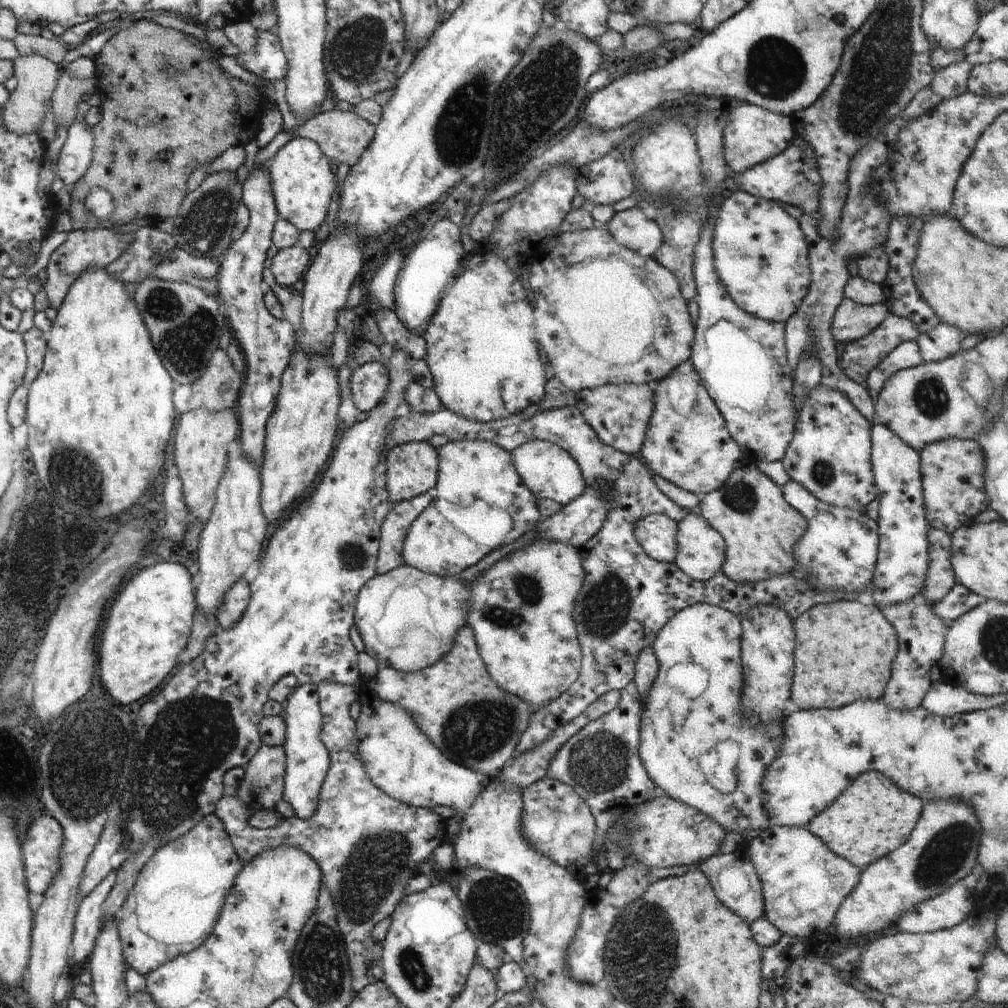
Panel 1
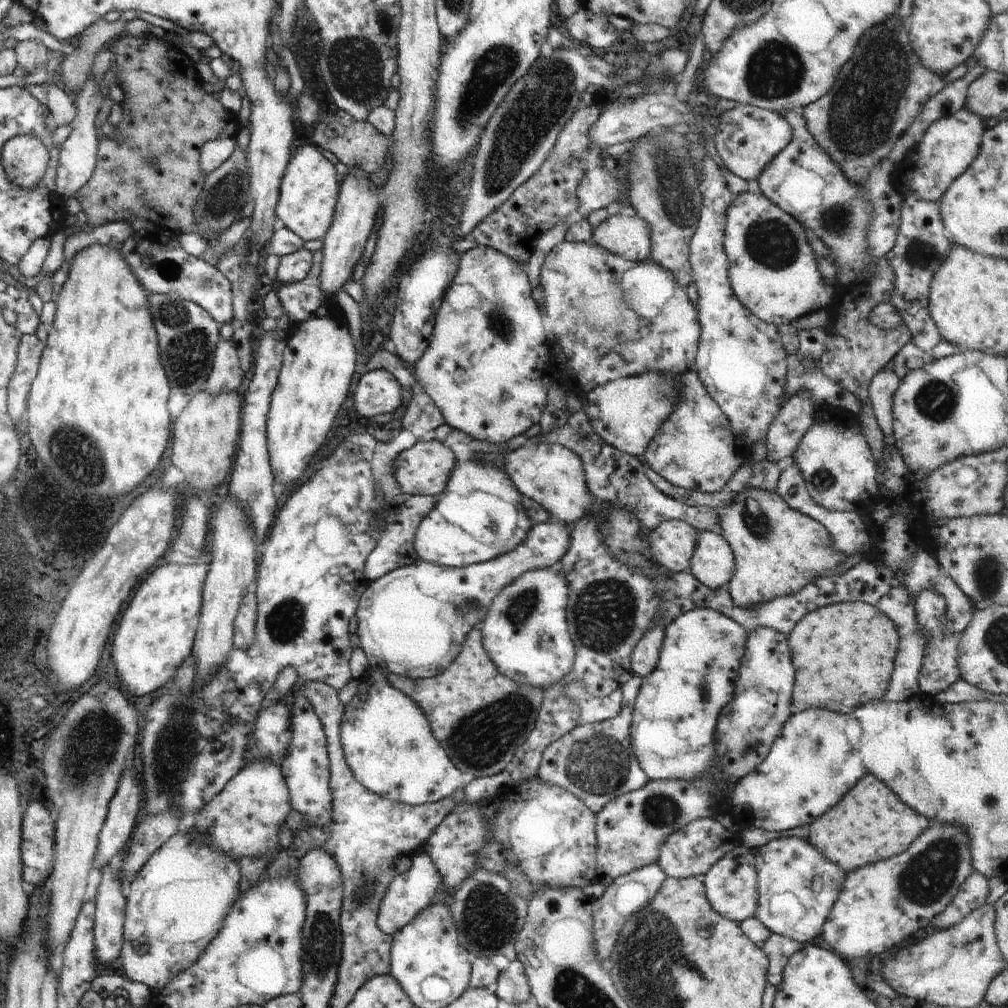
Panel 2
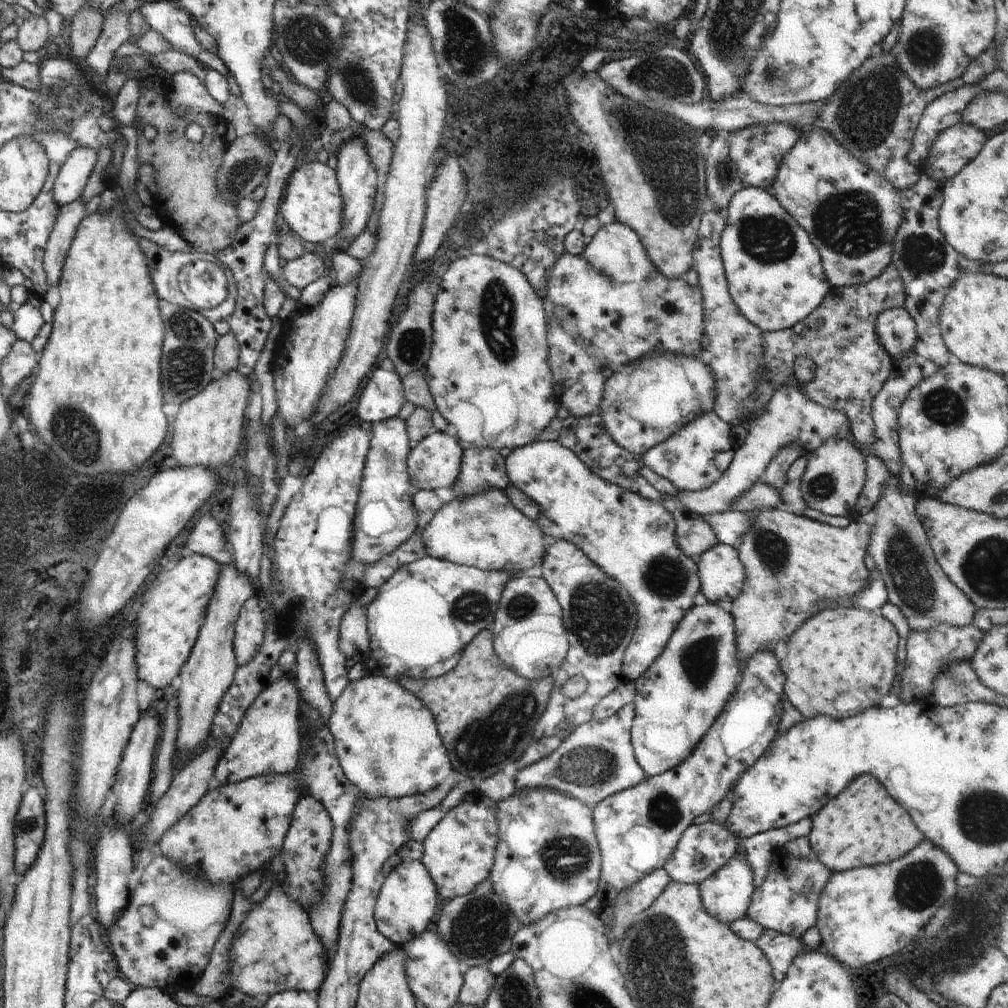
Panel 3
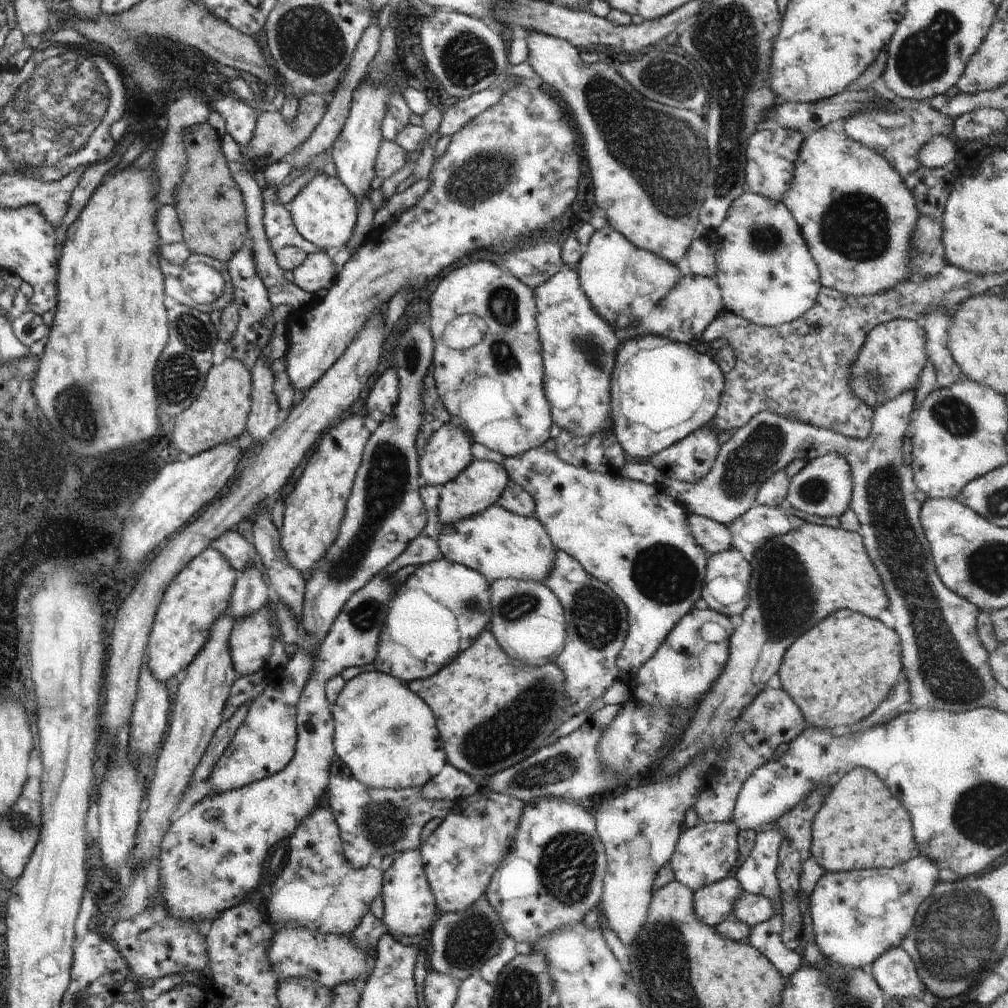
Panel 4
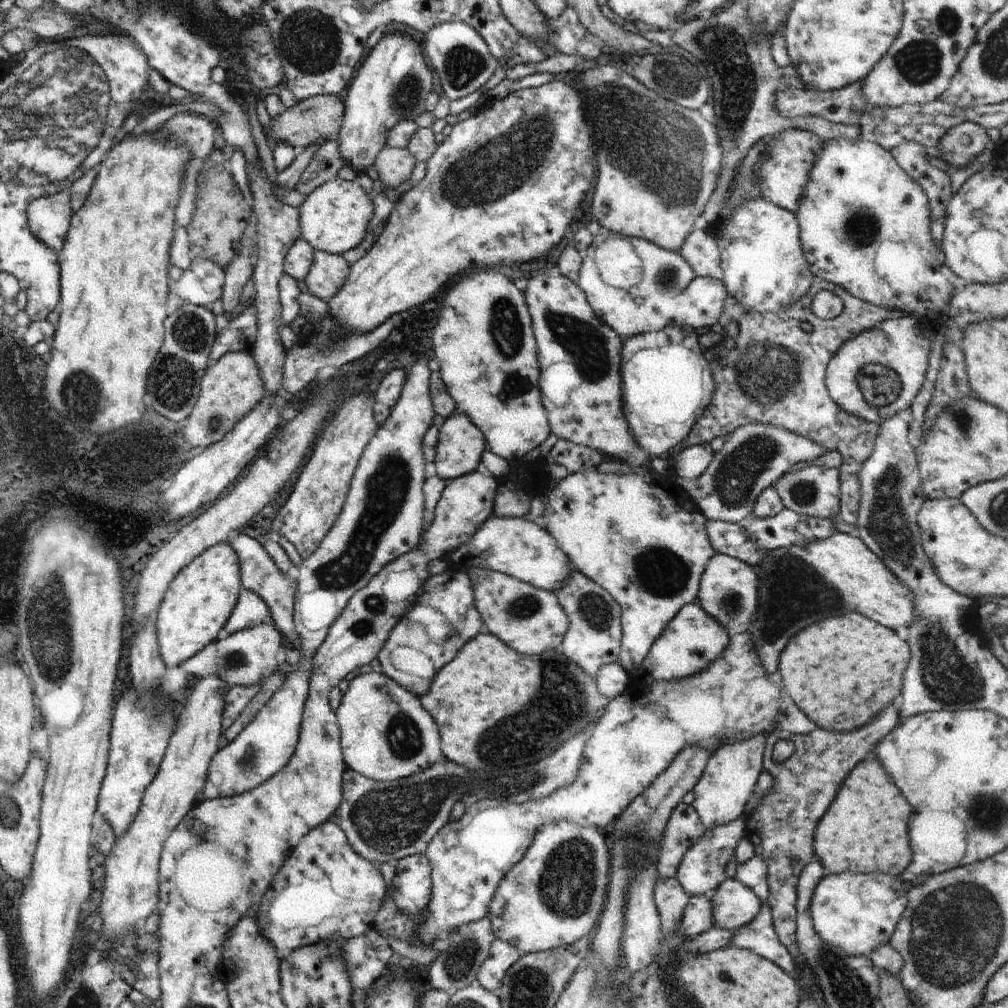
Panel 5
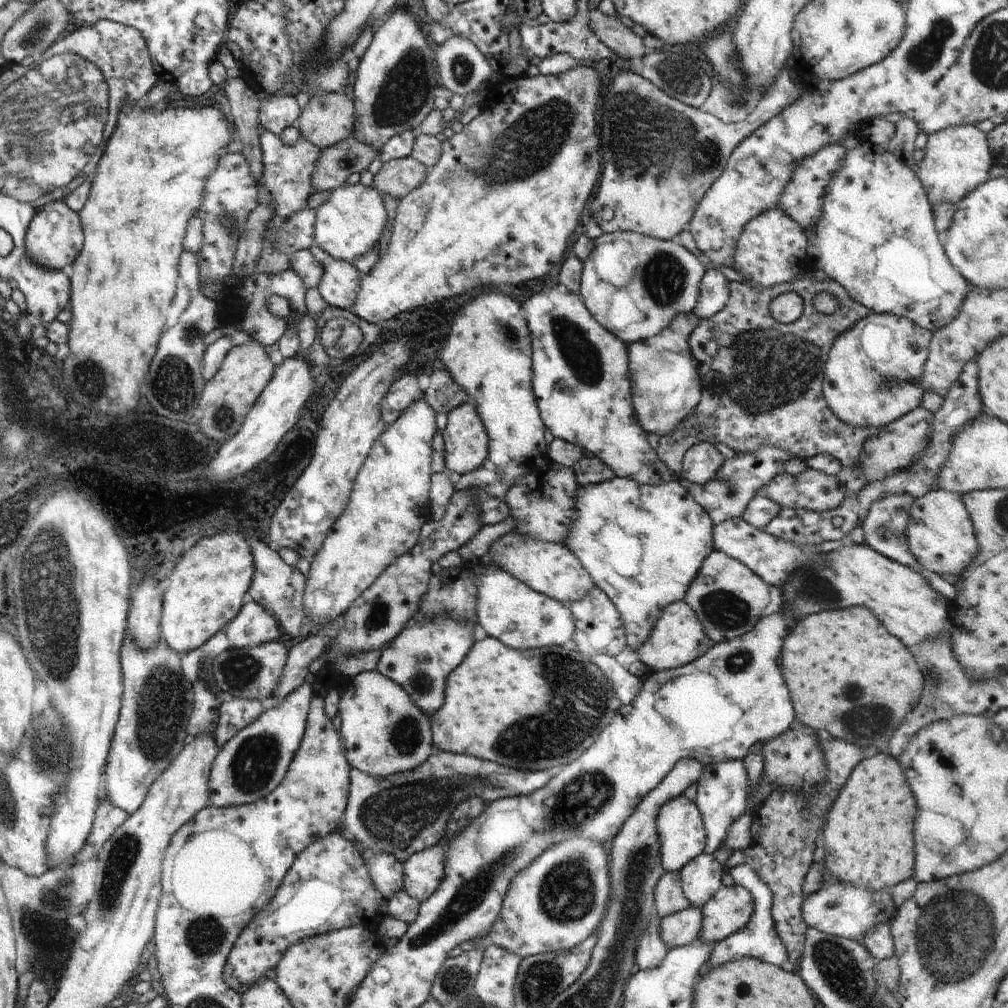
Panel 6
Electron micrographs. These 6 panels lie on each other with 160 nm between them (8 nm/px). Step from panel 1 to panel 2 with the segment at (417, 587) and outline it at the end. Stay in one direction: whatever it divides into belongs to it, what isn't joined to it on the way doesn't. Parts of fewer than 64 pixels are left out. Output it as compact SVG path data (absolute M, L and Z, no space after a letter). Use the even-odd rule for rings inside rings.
M536 523L522 544L493 560L465 568L446 568L417 561L370 581L355 613L358 618L356 634L370 660L369 667L382 666L382 671L388 672L384 666L394 660L408 668L408 676L412 679L431 678L444 672L444 668L454 661L454 648L458 650L458 646L464 644L470 630L482 627L494 596L530 570L557 567L570 548L570 538L568 524ZM370 652L378 652L378 656L370 656Z

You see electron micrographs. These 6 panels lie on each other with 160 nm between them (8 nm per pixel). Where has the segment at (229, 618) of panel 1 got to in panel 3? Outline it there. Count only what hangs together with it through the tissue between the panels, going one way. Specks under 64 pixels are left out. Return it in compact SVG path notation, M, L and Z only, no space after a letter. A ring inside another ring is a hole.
M256 596L246 600L240 610L235 625L235 638L233 639L234 655L237 665L248 664L260 650L264 642L264 624L262 608Z

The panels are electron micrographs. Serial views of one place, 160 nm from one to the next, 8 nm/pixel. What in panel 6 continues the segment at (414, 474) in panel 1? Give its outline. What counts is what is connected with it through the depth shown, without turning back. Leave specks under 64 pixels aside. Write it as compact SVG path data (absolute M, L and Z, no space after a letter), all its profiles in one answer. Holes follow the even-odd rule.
M474 403L453 408L447 426L440 432L445 444L442 462L447 468L461 475L482 470L482 462L488 456L489 436Z

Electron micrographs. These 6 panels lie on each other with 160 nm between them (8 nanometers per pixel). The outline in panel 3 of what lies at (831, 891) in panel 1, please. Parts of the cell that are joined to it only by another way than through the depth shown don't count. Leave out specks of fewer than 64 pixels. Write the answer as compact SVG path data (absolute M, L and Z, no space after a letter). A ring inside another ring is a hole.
M774 848L768 873L752 896L747 917L764 929L802 938L808 929L816 926L820 895L832 873L814 854L792 856L784 848Z

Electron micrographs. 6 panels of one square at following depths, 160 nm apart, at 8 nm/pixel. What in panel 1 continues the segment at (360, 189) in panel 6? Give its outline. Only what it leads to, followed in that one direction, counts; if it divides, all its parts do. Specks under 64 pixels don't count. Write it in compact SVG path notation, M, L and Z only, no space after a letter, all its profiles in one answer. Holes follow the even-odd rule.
M296 137L284 144L268 162L266 170L270 174L270 188L274 196L279 218L294 224L300 232L308 230L315 233L326 220L326 213L332 194L338 190L339 181L332 174L330 160L312 140Z

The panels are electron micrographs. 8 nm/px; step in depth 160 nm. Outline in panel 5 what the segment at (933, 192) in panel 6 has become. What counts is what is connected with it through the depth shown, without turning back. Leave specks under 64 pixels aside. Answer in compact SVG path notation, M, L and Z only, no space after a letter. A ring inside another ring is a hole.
M965 122L950 127L939 140L936 147L941 159L955 168L964 168L975 157L991 147L991 139L982 125Z

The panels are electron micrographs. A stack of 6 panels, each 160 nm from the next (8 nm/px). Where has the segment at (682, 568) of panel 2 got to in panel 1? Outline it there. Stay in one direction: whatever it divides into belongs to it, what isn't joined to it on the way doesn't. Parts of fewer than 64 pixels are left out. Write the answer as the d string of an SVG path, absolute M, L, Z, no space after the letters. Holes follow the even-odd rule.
M648 514L632 526L634 538L646 556L654 561L674 563L676 558L676 522L668 516Z

